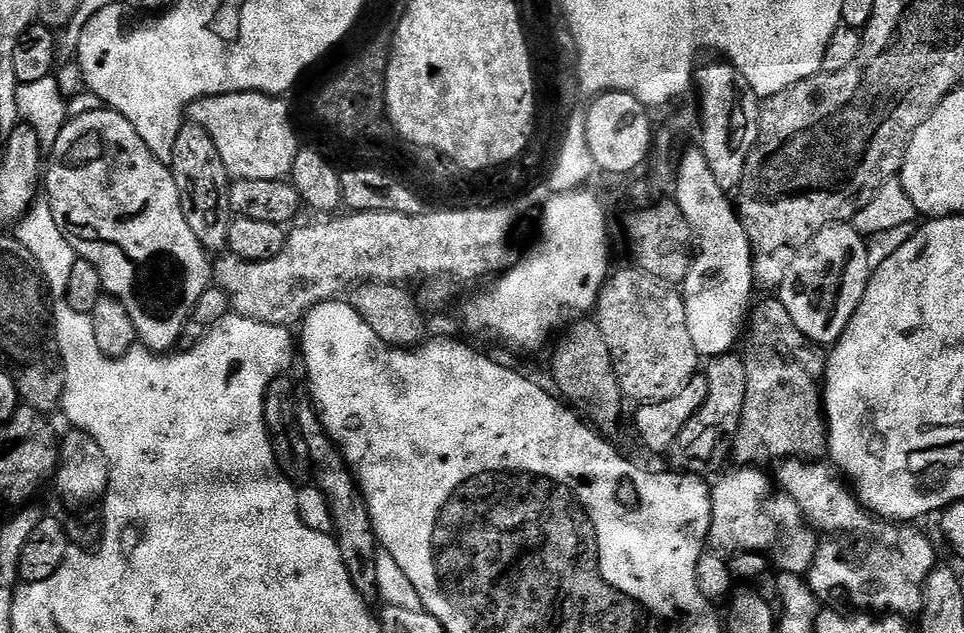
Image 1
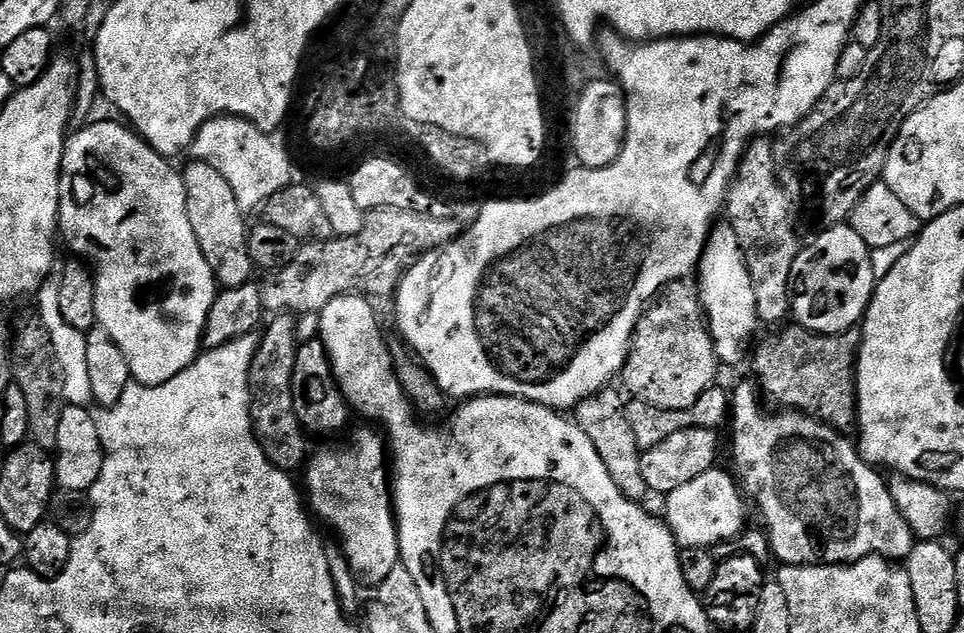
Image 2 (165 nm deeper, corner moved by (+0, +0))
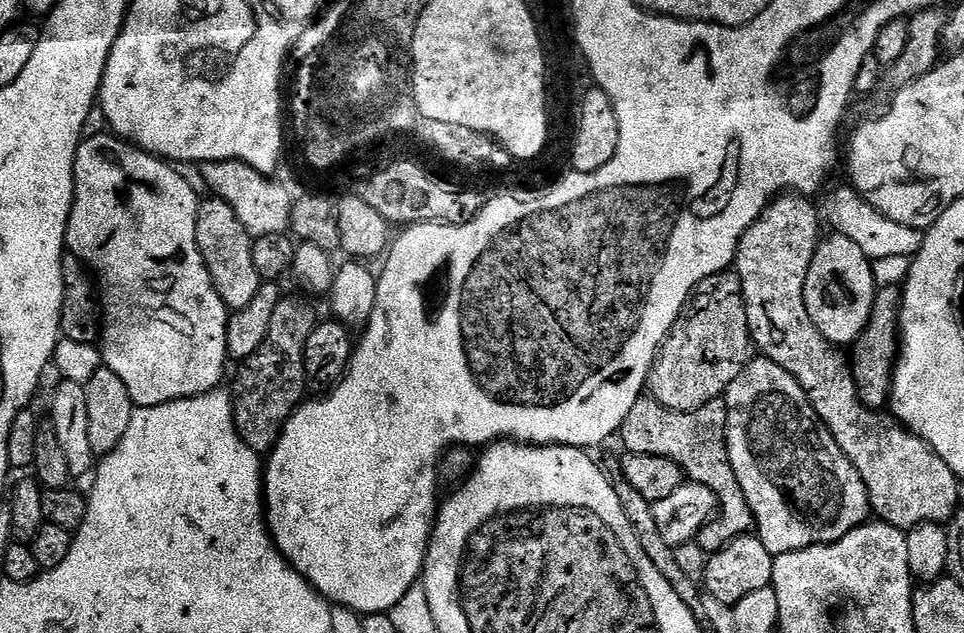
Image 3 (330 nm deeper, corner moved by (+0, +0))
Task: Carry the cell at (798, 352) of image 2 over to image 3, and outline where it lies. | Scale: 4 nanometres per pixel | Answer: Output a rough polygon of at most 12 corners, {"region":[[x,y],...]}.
{"region":[[899,287],[877,288],[850,348],[860,401],[883,409],[900,354]]}

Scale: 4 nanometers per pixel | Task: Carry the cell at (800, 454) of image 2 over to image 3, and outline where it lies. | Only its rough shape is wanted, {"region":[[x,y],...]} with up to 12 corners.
{"region":[[749,359],[728,461],[773,558],[838,542],[868,491],[802,386]]}

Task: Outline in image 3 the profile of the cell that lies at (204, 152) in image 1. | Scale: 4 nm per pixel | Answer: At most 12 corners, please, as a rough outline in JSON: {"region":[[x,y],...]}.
{"region":[[199,201],[198,250],[237,312],[262,283],[253,238],[226,202]]}

